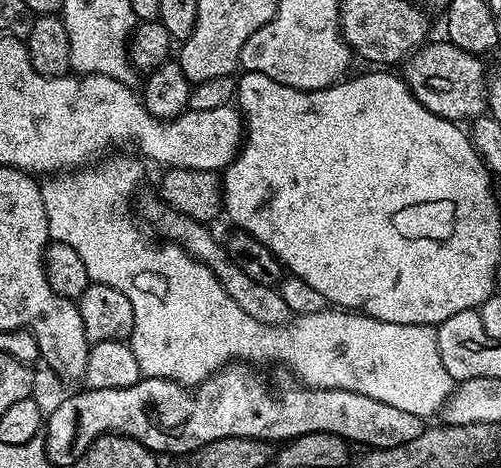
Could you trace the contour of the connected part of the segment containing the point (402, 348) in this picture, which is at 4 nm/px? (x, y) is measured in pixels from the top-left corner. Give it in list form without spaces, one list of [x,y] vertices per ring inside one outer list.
[[[135,155],[106,161],[102,162],[104,165],[100,169],[75,171],[70,175],[55,175],[44,180],[41,188],[45,215],[49,219],[51,241],[60,241],[73,247],[73,251],[81,255],[81,263],[85,263],[87,276],[94,284],[113,287],[121,291],[129,303],[133,303],[133,331],[129,344],[143,377],[164,377],[178,381],[180,385],[194,387],[219,372],[223,366],[238,361],[255,367],[278,363],[313,389],[353,391],[424,419],[430,418],[430,413],[438,414],[442,410],[453,392],[453,382],[449,371],[445,371],[441,363],[436,326],[385,323],[361,312],[344,311],[338,307],[298,315],[286,325],[257,323],[257,319],[245,315],[245,311],[241,311],[241,307],[237,307],[237,303],[225,295],[209,267],[205,267],[197,258],[190,257],[179,245],[150,241],[131,222],[131,196],[143,181],[144,162]]]

